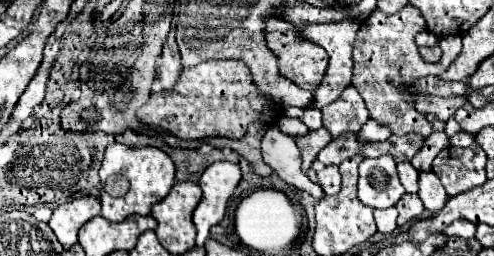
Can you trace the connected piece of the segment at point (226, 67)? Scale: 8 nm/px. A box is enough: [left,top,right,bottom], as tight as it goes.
[138,60,278,140]

